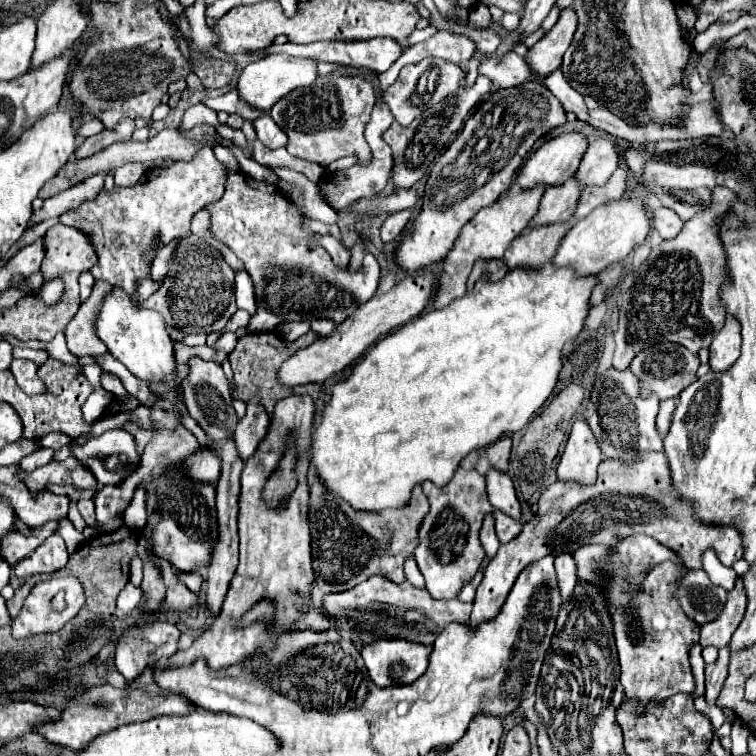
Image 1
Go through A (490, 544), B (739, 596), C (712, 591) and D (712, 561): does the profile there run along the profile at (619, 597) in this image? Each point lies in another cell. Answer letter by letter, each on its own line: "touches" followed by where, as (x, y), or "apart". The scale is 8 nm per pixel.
A: apart
B: touches (699, 633)
C: touches (680, 604)
D: apart

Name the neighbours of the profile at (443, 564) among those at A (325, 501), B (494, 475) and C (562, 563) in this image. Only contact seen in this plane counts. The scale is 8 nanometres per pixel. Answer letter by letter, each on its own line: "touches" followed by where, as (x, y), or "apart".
A: touches (423, 519)
B: touches (486, 491)
C: apart

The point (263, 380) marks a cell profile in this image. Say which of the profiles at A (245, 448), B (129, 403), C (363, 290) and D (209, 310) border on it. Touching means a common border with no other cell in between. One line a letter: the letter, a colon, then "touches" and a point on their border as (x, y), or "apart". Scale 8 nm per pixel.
A: touches (261, 403)
B: apart
C: touches (261, 332)
D: apart

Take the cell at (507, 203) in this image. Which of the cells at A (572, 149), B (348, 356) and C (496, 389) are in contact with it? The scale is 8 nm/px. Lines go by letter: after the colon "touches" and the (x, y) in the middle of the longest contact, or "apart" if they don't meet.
A: touches (529, 190)
B: touches (435, 287)
C: touches (450, 302)

